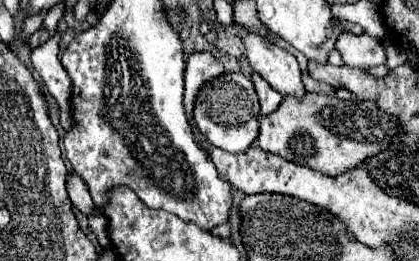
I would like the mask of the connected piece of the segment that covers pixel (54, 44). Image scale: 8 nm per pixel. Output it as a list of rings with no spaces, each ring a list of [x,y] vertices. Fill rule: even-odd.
[[[55,33],[43,45],[31,51],[31,61],[35,71],[41,75],[49,93],[57,99],[61,109],[61,127],[71,129],[71,77],[65,73],[59,61],[59,41],[61,35]]]

